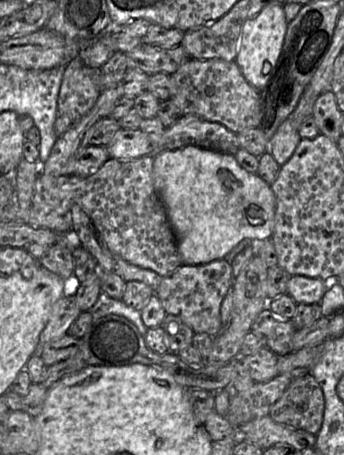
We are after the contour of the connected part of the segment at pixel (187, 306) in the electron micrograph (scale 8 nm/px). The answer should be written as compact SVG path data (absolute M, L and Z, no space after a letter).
M224 259L201 265L182 264L171 275L163 277L155 294L168 315L178 316L195 333L206 333L212 338L222 330L220 307L231 289L233 273L231 264Z

